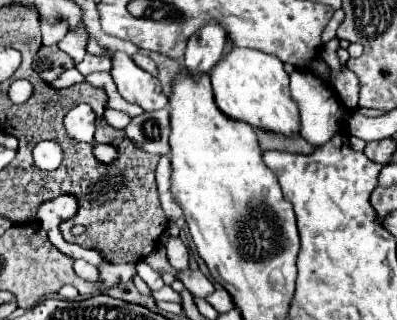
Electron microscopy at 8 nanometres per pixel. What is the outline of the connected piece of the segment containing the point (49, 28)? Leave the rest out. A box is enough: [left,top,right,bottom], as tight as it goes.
[41,20,67,46]

